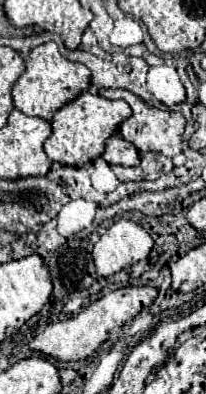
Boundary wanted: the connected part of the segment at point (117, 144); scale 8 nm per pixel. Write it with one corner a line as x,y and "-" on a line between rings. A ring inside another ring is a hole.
111,135
105,141
105,151
101,155
109,165
125,165
125,167
135,167
139,163
139,153
133,143
125,141
119,135

